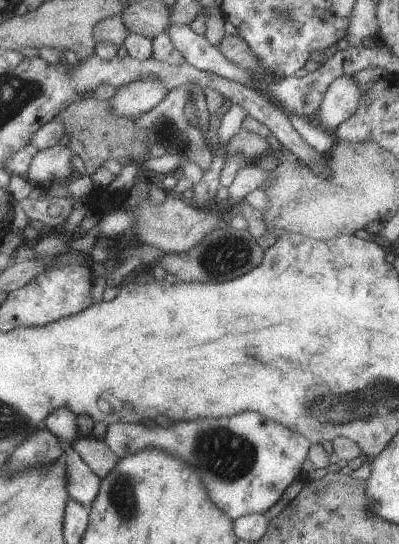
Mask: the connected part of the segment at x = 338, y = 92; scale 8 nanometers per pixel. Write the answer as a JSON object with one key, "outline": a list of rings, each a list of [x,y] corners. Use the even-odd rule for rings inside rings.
{"outline":[[[342,76],[334,80],[324,94],[318,113],[318,127],[333,131],[359,108],[361,93],[353,76]]]}

